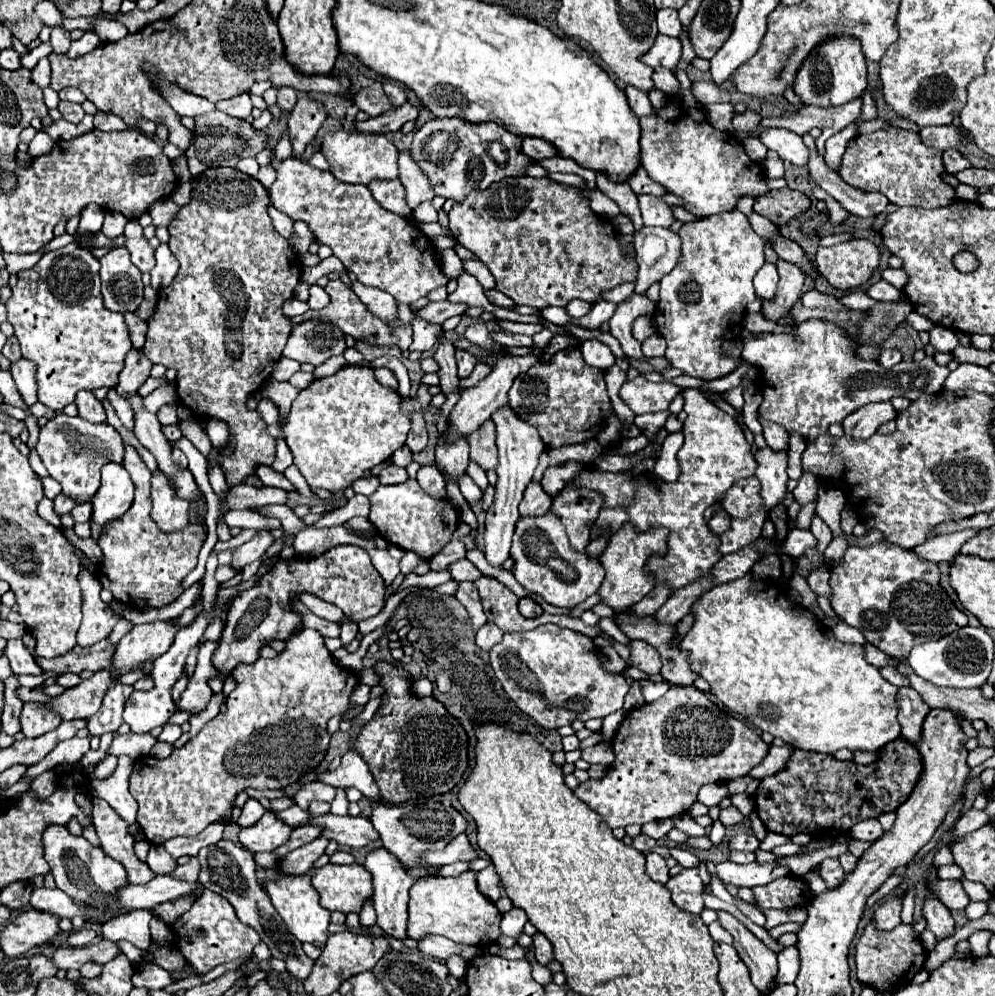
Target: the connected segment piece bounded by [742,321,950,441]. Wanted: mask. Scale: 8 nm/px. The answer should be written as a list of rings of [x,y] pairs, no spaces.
[[[806,321],[806,323],[802,323],[802,325],[798,327],[798,337],[800,337],[800,341],[798,341],[794,335],[754,335],[754,333],[748,333],[748,335],[742,339],[742,359],[744,359],[746,363],[754,365],[754,367],[760,371],[760,381],[758,381],[758,383],[760,383],[760,391],[762,391],[762,397],[764,397],[764,401],[762,401],[762,405],[760,405],[760,415],[762,415],[764,419],[768,419],[768,421],[774,421],[774,423],[778,423],[778,425],[784,425],[788,431],[790,431],[790,429],[798,431],[806,441],[814,441],[818,435],[828,433],[828,425],[830,425],[830,423],[842,423],[850,413],[854,413],[856,409],[868,405],[868,403],[874,403],[874,401],[890,401],[894,395],[902,395],[902,397],[914,401],[914,399],[918,399],[922,393],[938,393],[938,391],[942,391],[946,377],[950,375],[948,367],[938,365],[938,363],[934,361],[934,357],[924,357],[922,363],[916,363],[916,361],[906,363],[906,361],[902,361],[902,363],[898,363],[894,369],[878,367],[878,361],[860,361],[860,359],[856,357],[854,349],[852,349],[852,347],[854,347],[854,339],[848,337],[848,335],[846,335],[838,325],[834,325],[834,323],[826,323],[826,321]]]

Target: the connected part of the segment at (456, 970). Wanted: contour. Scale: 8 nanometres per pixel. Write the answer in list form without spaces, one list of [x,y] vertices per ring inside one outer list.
[[[458,957],[448,959],[448,961],[446,961],[446,967],[448,967],[450,975],[454,975],[456,979],[464,977],[464,975],[466,975],[466,969],[468,969],[468,965],[466,965],[466,963],[462,963],[462,959],[458,959]]]

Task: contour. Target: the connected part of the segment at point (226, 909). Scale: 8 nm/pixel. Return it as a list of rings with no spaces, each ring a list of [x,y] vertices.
[[[204,889],[202,897],[194,901],[190,911],[186,911],[172,925],[172,931],[174,943],[178,945],[178,949],[182,949],[182,955],[198,973],[208,973],[216,965],[234,961],[238,957],[250,957],[254,945],[260,943],[258,933],[252,927],[240,923],[240,919],[234,913],[234,907],[226,899],[222,899],[222,895],[216,895],[208,889]]]

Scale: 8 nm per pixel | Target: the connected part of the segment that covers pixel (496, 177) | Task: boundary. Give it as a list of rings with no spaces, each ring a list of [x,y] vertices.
[[[432,119],[424,123],[412,141],[412,157],[428,175],[434,193],[462,201],[474,189],[486,189],[504,177],[524,175],[532,159],[522,155],[520,137],[496,123],[466,123],[462,119]]]

